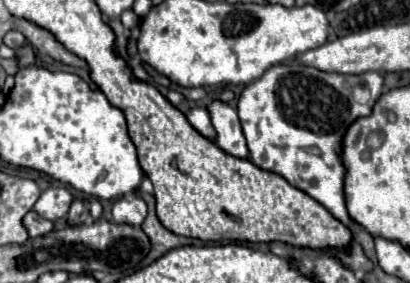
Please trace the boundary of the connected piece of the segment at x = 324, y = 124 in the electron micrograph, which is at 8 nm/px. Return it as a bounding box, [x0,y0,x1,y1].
[238,63,384,227]

